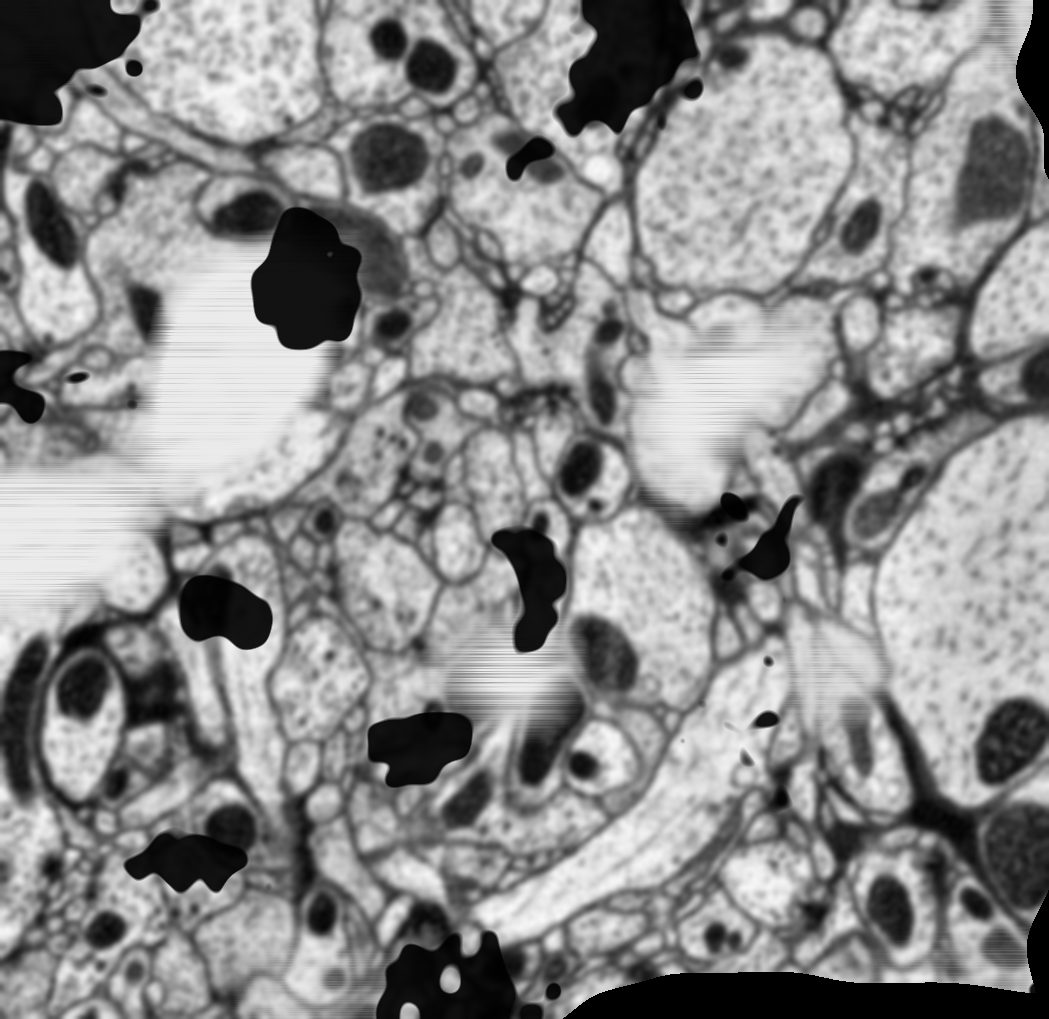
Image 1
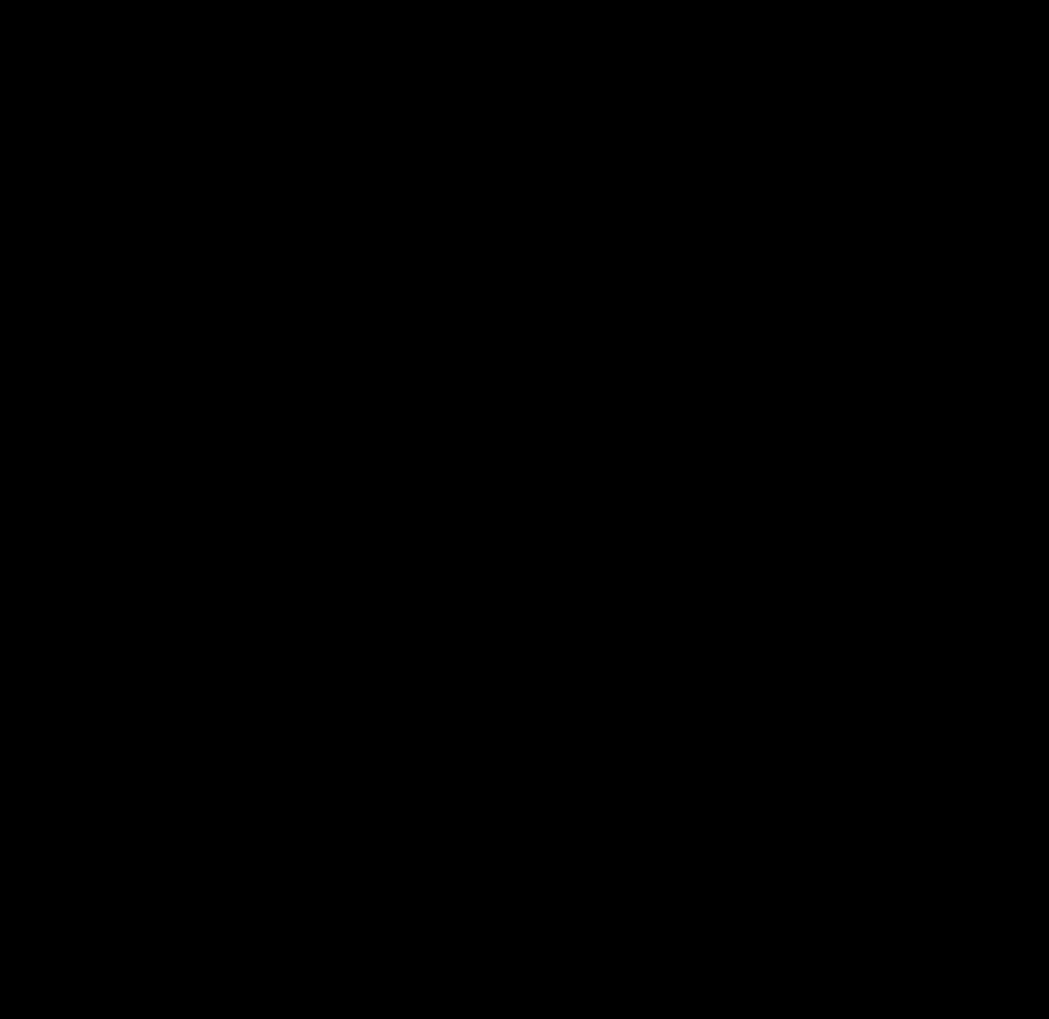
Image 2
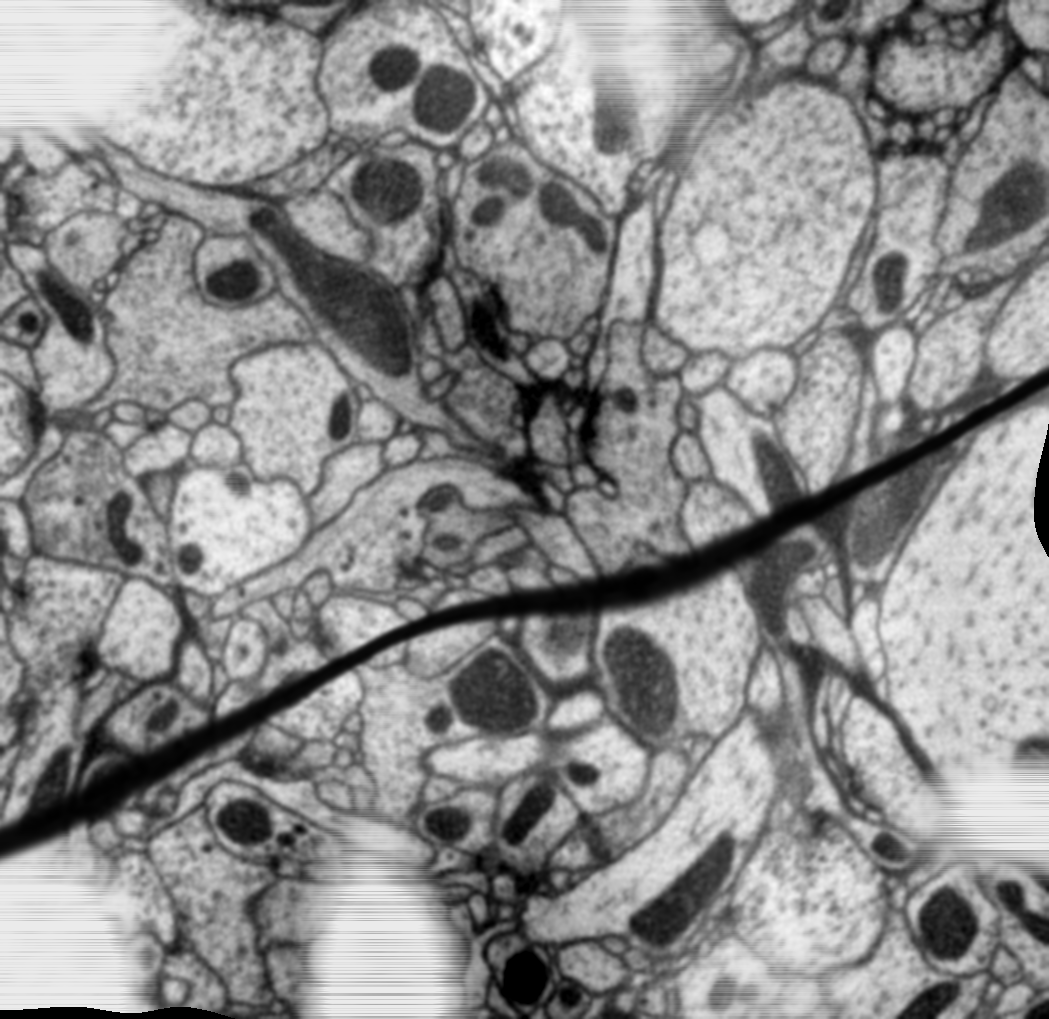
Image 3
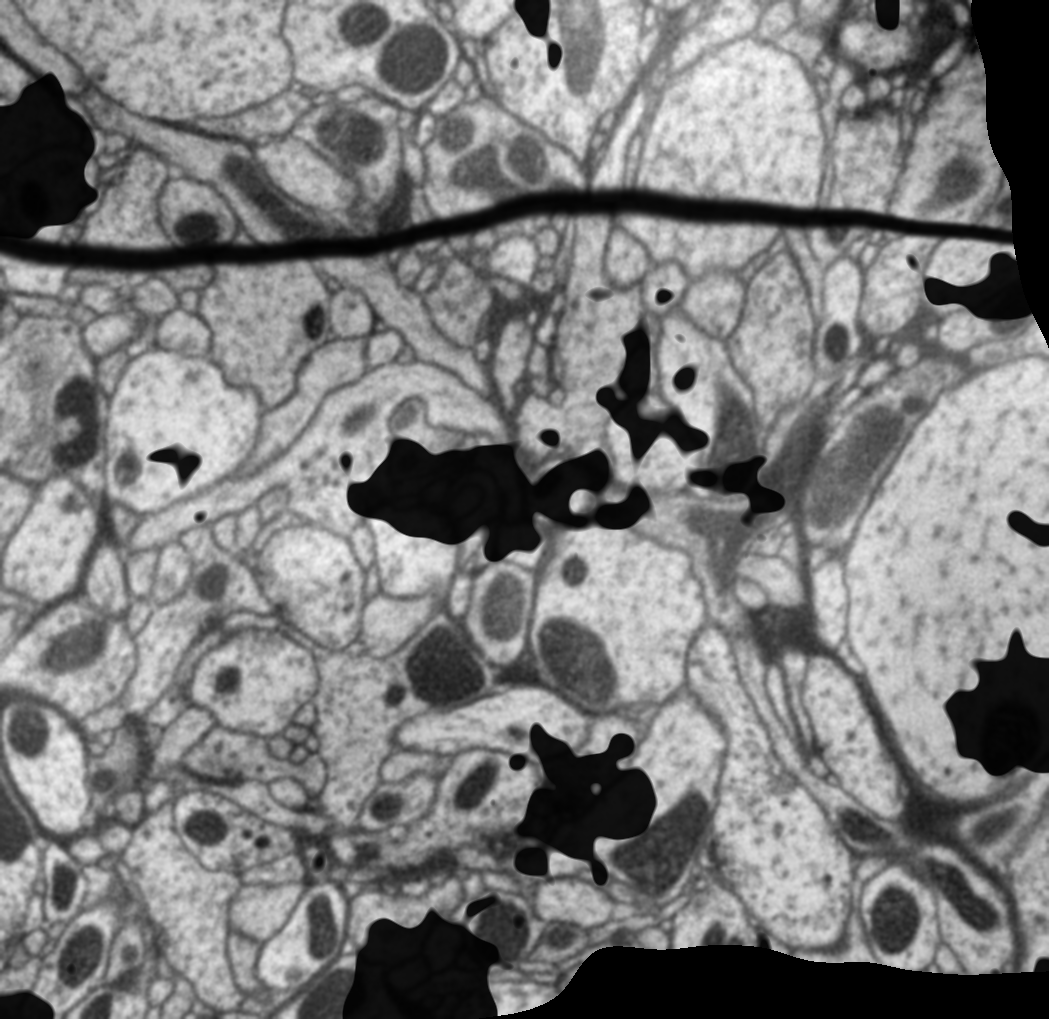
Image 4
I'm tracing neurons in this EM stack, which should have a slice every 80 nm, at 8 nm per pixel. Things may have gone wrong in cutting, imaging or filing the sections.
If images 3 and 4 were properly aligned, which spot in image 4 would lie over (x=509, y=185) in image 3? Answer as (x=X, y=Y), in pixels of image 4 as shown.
(x=480, y=139)

